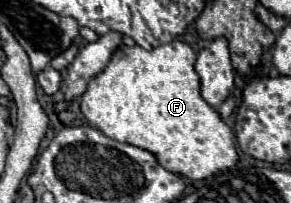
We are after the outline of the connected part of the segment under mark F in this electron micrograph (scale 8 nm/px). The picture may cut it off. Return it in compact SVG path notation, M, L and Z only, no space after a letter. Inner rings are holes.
M179 39L159 45L151 51L139 45L135 47L121 45L113 53L103 73L99 73L89 83L87 91L81 97L81 111L87 117L87 121L93 127L97 127L103 135L119 143L127 143L151 151L167 171L173 171L177 175L189 179L207 179L217 171L231 169L239 161L233 131L229 125L223 123L221 115L201 97L199 75L193 67L195 59L197 59L195 51Z

